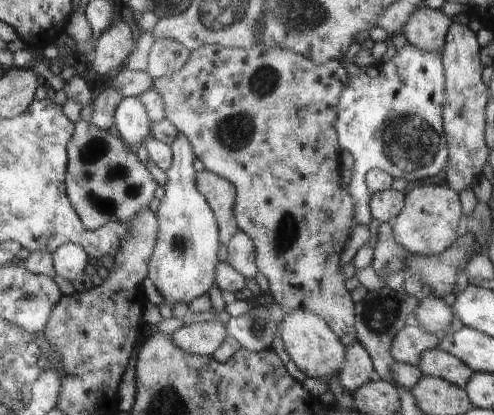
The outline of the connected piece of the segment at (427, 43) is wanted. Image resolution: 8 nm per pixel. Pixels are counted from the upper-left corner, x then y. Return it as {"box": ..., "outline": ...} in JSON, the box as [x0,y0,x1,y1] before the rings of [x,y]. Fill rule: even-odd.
{"box":[403,4,452,54],"outline":[[[422,4],[406,22],[403,34],[414,48],[442,54],[450,24],[452,19],[442,14],[441,9],[431,9]]]}

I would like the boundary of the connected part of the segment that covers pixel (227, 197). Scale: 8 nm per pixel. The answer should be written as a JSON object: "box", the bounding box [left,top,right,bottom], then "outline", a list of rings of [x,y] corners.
{"box":[197,169,238,245],"outline":[[[205,169],[197,173],[198,188],[209,199],[219,220],[221,242],[229,245],[238,234],[237,216],[234,214],[234,205],[237,204],[237,188],[230,179]]]}

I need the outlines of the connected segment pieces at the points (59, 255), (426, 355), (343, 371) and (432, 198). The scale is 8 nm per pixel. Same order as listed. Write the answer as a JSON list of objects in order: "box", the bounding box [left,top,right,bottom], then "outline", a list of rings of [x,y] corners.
[{"box":[53,243,94,281],"outline":[[[78,243],[65,244],[53,255],[59,274],[71,281],[86,274],[88,265],[94,263],[94,259],[86,252],[86,248]]]},{"box":[417,350,474,388],"outline":[[[426,350],[420,354],[420,364],[417,366],[420,372],[431,377],[444,378],[452,382],[454,386],[464,388],[468,380],[474,376],[474,370],[470,370],[462,360],[444,350]]]},{"box":[338,343,375,395],"outline":[[[362,343],[346,345],[344,358],[346,362],[340,368],[338,380],[348,395],[351,395],[371,381],[375,369],[372,358]]]},{"box":[391,182,460,257],"outline":[[[428,182],[414,184],[405,191],[404,208],[396,222],[391,224],[392,234],[398,244],[402,244],[410,255],[436,257],[442,254],[456,238],[456,222],[460,220],[460,200],[453,187],[433,185]]]}]

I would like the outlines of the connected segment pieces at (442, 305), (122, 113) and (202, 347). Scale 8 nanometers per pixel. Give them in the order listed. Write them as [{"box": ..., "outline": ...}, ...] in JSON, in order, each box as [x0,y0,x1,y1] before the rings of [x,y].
[{"box":[414,294,456,336],"outline":[[[433,294],[416,305],[414,316],[424,330],[428,330],[436,336],[440,336],[450,329],[454,317],[456,317],[451,302]]]},{"box":[116,96,153,149],"outline":[[[138,96],[124,99],[117,112],[116,132],[128,146],[136,149],[145,144],[153,132],[146,104]]]},{"box":[172,320,230,356],"outline":[[[213,320],[185,325],[172,334],[174,342],[190,354],[210,356],[226,342],[230,335],[227,324]]]}]

